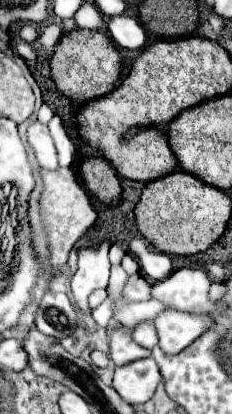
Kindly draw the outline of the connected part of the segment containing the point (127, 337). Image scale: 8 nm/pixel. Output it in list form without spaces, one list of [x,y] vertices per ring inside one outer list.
[[[111,328],[109,330],[109,350],[111,350],[111,360],[119,364],[127,364],[131,360],[139,360],[143,356],[151,356],[151,350],[139,346],[129,330],[123,328]]]

